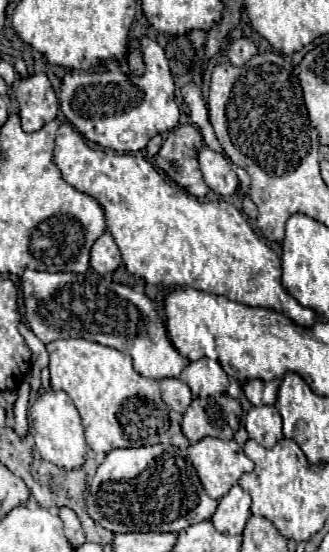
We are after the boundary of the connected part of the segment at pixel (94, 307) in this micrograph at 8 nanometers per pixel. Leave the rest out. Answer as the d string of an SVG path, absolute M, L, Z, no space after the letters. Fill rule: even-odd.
M24 271L20 277L22 283L22 297L24 297L24 317L30 327L30 331L42 339L44 343L56 341L56 339L68 339L68 337L80 337L86 341L94 341L118 351L124 351L132 355L134 369L142 377L150 379L164 379L164 377L180 377L182 369L188 365L188 361L172 347L170 339L166 337L160 311L154 299L150 299L144 293L136 293L134 289L114 283L110 275L102 277L94 271L88 273L38 273L38 271Z

